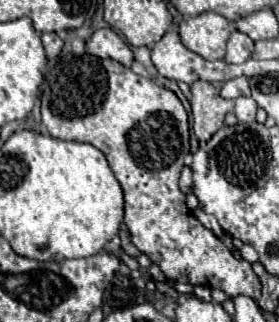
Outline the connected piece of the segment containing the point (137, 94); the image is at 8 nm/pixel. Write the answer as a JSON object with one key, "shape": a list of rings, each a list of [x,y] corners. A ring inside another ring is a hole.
{"shape":[[[62,54],[58,60],[50,62],[44,74],[42,124],[48,128],[52,138],[88,142],[104,152],[116,180],[124,190],[124,224],[132,234],[132,242],[140,252],[144,252],[154,264],[162,268],[168,280],[220,288],[228,298],[244,294],[258,300],[260,278],[254,274],[252,266],[246,260],[234,258],[222,240],[218,240],[196,220],[192,210],[186,206],[186,196],[178,188],[184,158],[190,152],[190,138],[188,114],[172,90],[156,86],[150,78],[138,76],[114,60],[102,60],[90,54]]]}

